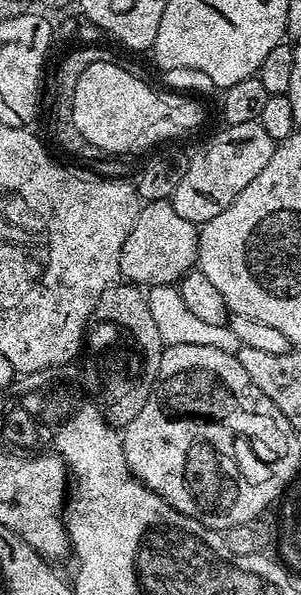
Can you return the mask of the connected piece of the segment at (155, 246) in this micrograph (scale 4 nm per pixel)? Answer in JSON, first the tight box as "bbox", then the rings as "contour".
{"bbox":[121,200,198,286],"contour":[[[169,200],[142,203],[139,218],[135,218],[135,226],[131,226],[127,242],[123,242],[121,276],[137,286],[176,285],[185,275],[194,271],[198,231],[198,225],[182,218]]]}

